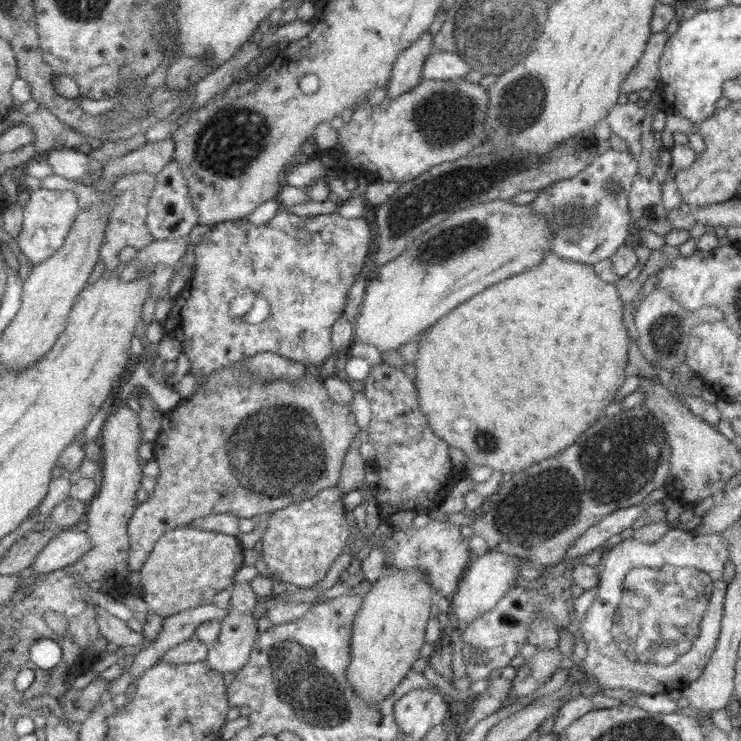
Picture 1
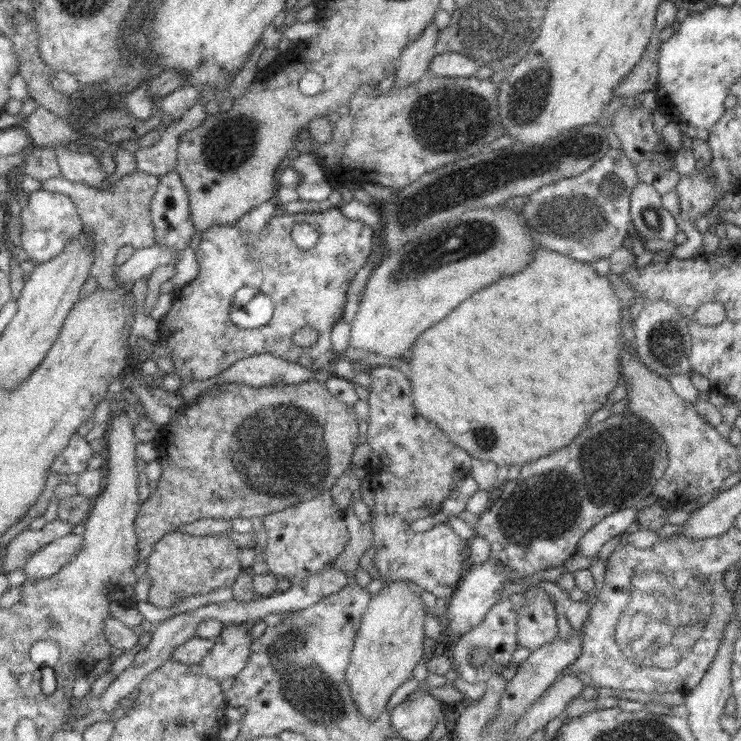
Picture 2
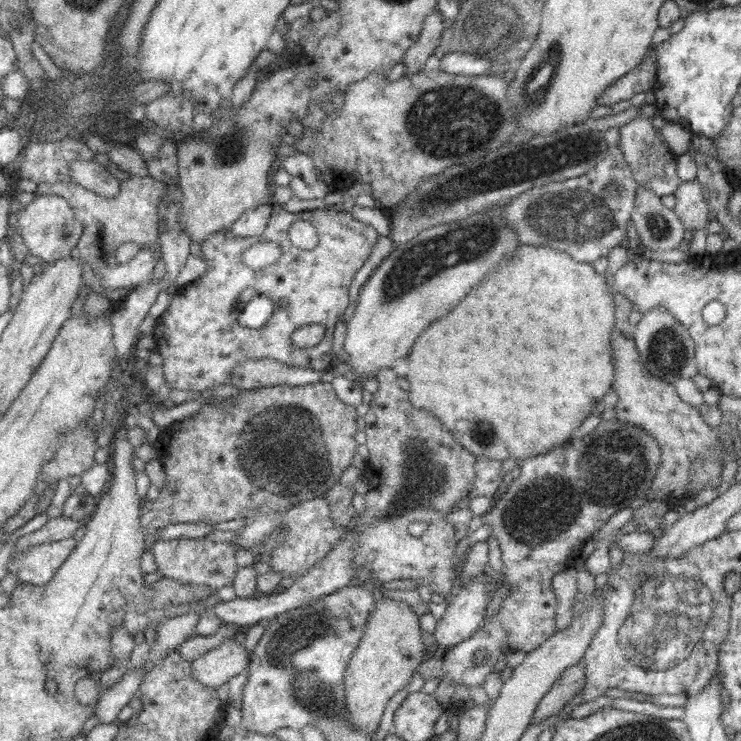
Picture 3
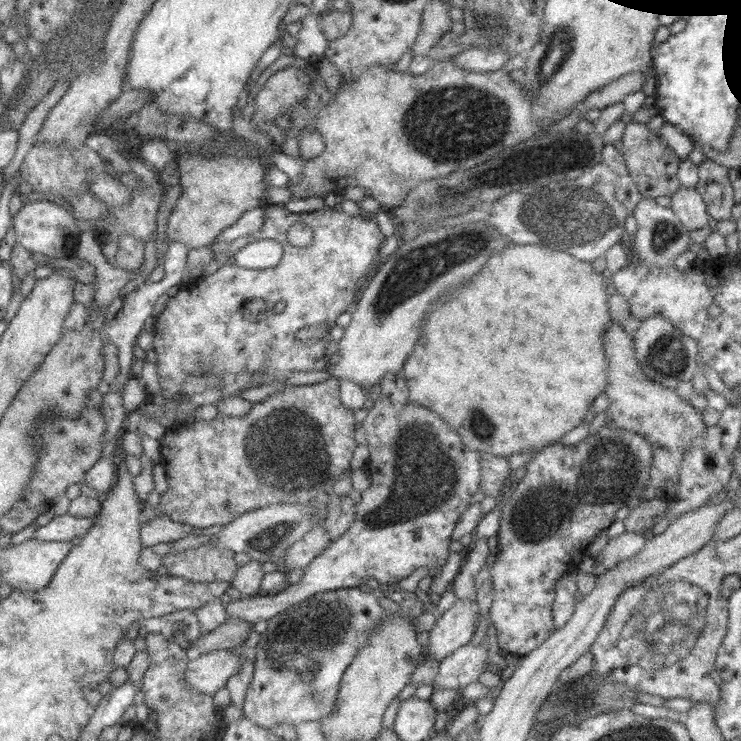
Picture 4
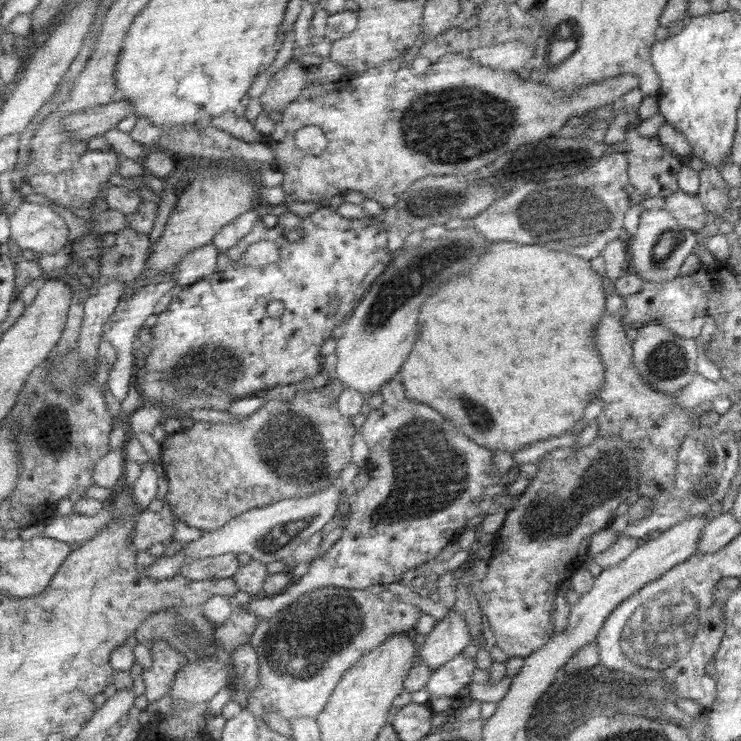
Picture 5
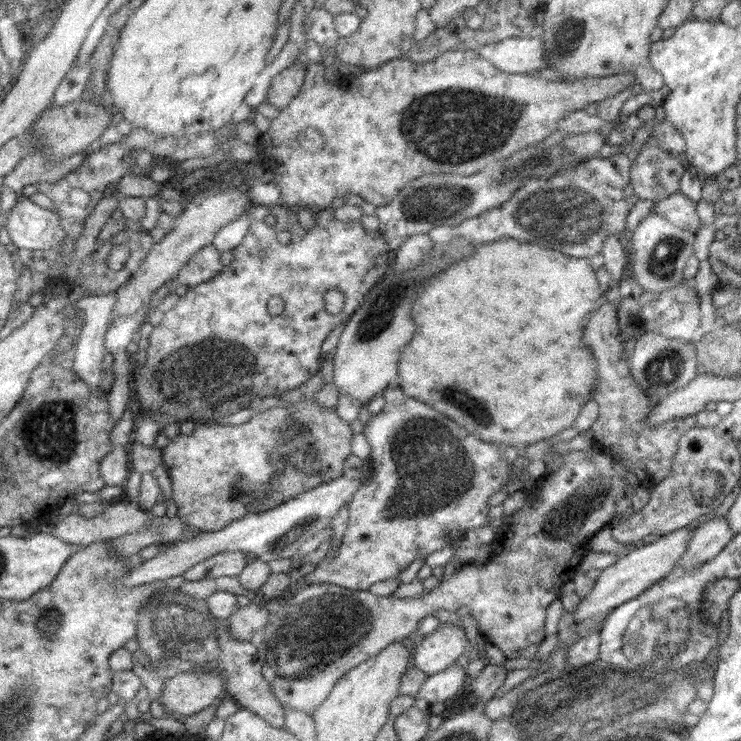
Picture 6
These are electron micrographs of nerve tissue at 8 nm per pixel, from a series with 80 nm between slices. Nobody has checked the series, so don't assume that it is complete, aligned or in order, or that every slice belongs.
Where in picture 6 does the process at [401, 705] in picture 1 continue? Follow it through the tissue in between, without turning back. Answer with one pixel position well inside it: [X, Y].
[412, 726]

